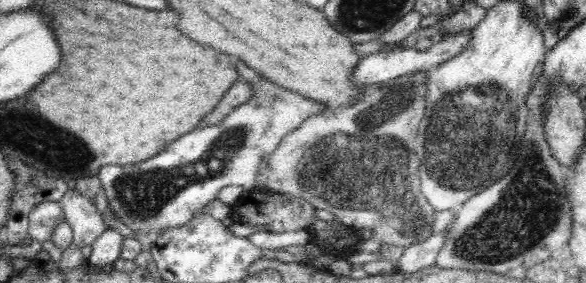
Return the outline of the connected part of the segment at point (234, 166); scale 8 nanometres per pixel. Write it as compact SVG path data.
M233 58L233 63L240 79L246 80L254 87L254 96L245 103L239 104L239 107L233 109L217 125L193 129L191 133L179 137L171 147L167 147L165 151L161 151L149 161L143 161L137 165L107 166L99 169L97 176L102 183L108 205L131 231L149 233L157 237L169 228L184 226L194 217L196 211L215 199L219 191L227 185L239 185L243 193L255 191L255 177L257 177L259 165L277 149L281 139L287 133L295 131L307 117L317 115L327 109L322 104L317 105L313 99L271 83L240 59Z

